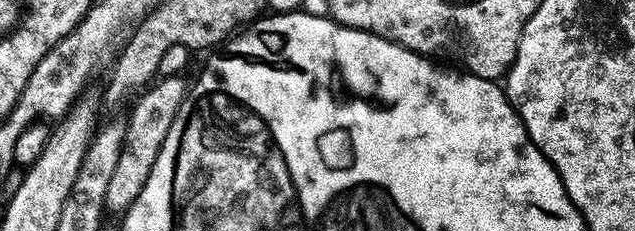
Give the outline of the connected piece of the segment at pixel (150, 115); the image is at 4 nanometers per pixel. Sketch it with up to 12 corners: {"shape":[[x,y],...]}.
{"shape":[[182,75],[133,100],[107,212],[140,197],[164,137],[186,100]]}

